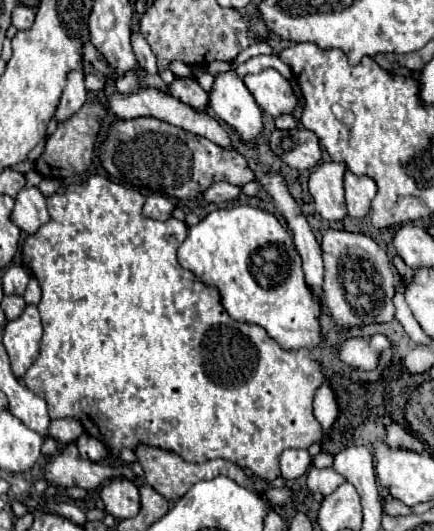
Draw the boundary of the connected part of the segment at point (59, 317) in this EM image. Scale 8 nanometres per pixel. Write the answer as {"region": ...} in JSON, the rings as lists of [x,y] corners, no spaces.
{"region":[[[91,175],[85,183],[69,183],[63,191],[53,193],[53,195],[47,197],[47,209],[49,209],[49,215],[51,215],[49,223],[45,223],[43,227],[39,227],[37,233],[27,235],[27,239],[25,239],[25,243],[23,243],[23,265],[33,273],[33,277],[35,277],[35,279],[39,281],[39,285],[41,285],[41,301],[39,301],[37,309],[39,309],[41,319],[43,319],[43,339],[41,339],[39,355],[37,355],[35,363],[27,369],[23,381],[25,381],[25,385],[27,385],[33,393],[37,393],[39,397],[45,395],[45,401],[47,401],[47,405],[49,405],[49,415],[51,415],[51,419],[67,419],[67,417],[77,419],[77,421],[83,425],[83,429],[85,429],[87,435],[99,439],[99,441],[109,449],[109,457],[119,457],[121,449],[135,449],[137,445],[145,443],[145,445],[157,447],[157,449],[165,449],[165,451],[177,453],[179,457],[183,457],[183,459],[189,461],[189,463],[205,463],[205,461],[209,461],[209,459],[221,457],[221,459],[227,459],[227,461],[237,463],[239,467],[249,467],[249,469],[251,469],[257,477],[261,477],[261,479],[273,481],[273,479],[279,477],[279,457],[281,457],[281,453],[283,453],[285,449],[301,449],[301,447],[307,449],[309,445],[321,441],[321,437],[323,437],[323,429],[321,429],[319,421],[313,417],[313,407],[311,407],[311,405],[313,405],[313,393],[315,393],[315,389],[323,383],[321,365],[319,365],[315,359],[311,361],[311,351],[309,351],[309,349],[291,349],[291,351],[289,351],[289,349],[283,349],[281,345],[275,345],[275,341],[271,341],[271,337],[267,335],[267,331],[265,331],[263,327],[259,327],[259,325],[247,325],[245,321],[235,321],[235,319],[231,319],[229,313],[223,309],[219,291],[217,291],[215,287],[211,287],[211,285],[203,285],[203,281],[199,281],[191,271],[183,269],[183,267],[179,265],[179,261],[177,261],[177,249],[179,249],[179,245],[185,241],[189,227],[187,227],[183,221],[177,221],[177,219],[169,219],[169,221],[153,221],[153,219],[147,219],[147,217],[143,217],[143,211],[141,211],[143,205],[145,205],[145,197],[143,197],[139,191],[125,189],[123,185],[113,183],[113,181],[109,181],[107,177],[103,177],[103,175]]]}

